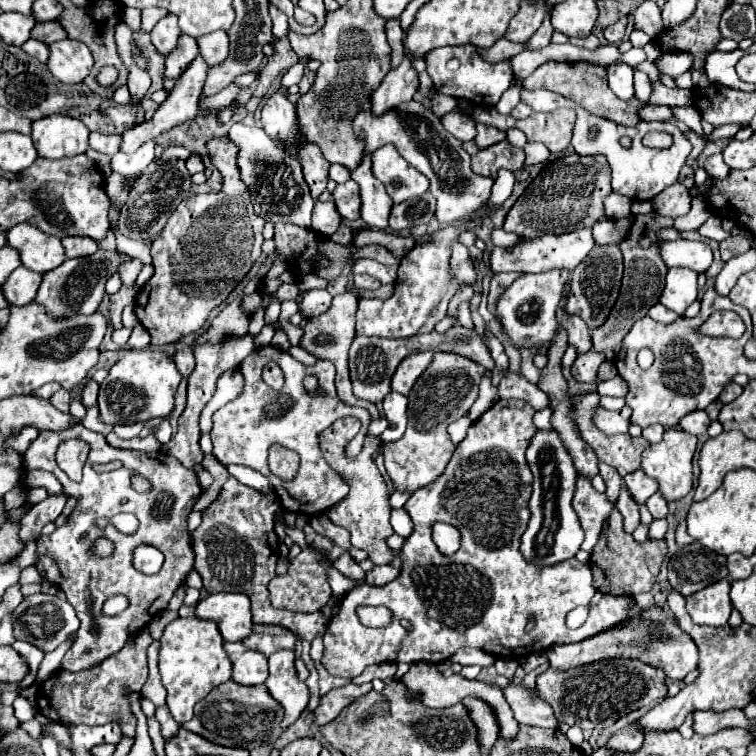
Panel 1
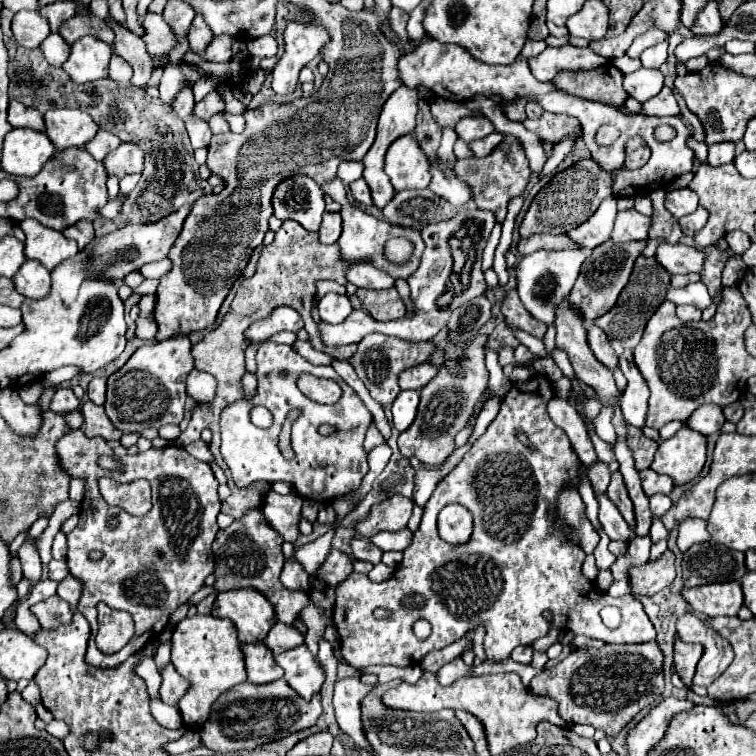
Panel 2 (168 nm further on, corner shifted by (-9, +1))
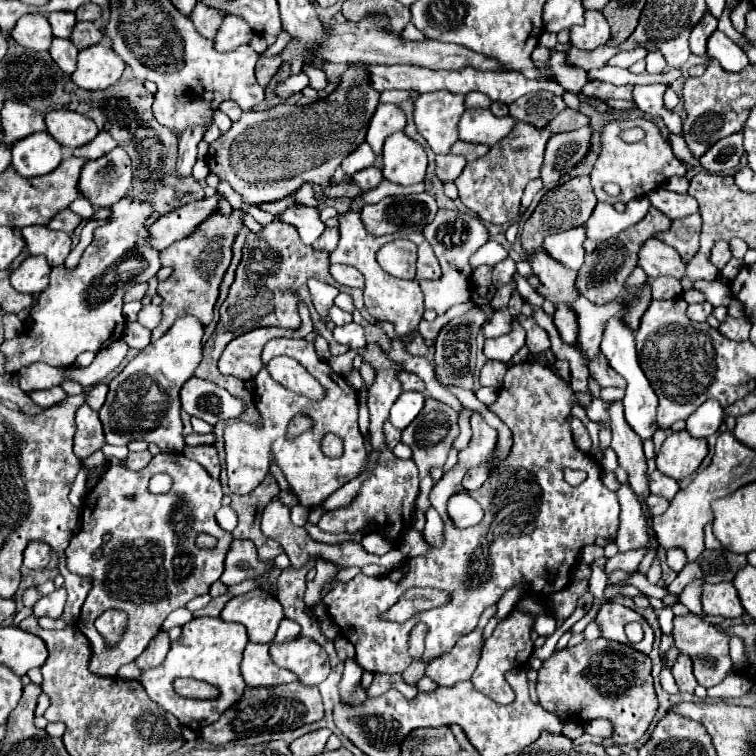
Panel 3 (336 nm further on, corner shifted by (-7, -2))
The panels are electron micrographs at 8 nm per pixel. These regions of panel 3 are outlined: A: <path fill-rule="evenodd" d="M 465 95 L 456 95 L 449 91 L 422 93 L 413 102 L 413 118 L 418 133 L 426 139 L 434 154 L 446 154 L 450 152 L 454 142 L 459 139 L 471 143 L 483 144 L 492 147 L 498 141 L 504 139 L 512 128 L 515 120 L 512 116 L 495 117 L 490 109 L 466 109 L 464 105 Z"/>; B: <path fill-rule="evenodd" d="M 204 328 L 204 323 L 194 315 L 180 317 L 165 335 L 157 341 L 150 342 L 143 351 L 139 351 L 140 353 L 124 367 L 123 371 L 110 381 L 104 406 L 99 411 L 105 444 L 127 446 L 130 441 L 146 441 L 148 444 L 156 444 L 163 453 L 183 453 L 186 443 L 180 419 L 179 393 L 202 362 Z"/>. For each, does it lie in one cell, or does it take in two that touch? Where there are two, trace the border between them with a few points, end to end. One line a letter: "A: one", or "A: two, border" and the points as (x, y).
A: two, border (466, 109), (457, 122), (458, 138)
B: one

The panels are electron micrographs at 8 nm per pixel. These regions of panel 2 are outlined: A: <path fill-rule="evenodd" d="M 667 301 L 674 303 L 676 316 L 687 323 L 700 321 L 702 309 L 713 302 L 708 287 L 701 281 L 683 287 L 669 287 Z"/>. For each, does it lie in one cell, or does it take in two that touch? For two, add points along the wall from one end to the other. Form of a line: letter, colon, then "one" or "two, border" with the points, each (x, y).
A: two, border (675, 305), (691, 304), (701, 310)

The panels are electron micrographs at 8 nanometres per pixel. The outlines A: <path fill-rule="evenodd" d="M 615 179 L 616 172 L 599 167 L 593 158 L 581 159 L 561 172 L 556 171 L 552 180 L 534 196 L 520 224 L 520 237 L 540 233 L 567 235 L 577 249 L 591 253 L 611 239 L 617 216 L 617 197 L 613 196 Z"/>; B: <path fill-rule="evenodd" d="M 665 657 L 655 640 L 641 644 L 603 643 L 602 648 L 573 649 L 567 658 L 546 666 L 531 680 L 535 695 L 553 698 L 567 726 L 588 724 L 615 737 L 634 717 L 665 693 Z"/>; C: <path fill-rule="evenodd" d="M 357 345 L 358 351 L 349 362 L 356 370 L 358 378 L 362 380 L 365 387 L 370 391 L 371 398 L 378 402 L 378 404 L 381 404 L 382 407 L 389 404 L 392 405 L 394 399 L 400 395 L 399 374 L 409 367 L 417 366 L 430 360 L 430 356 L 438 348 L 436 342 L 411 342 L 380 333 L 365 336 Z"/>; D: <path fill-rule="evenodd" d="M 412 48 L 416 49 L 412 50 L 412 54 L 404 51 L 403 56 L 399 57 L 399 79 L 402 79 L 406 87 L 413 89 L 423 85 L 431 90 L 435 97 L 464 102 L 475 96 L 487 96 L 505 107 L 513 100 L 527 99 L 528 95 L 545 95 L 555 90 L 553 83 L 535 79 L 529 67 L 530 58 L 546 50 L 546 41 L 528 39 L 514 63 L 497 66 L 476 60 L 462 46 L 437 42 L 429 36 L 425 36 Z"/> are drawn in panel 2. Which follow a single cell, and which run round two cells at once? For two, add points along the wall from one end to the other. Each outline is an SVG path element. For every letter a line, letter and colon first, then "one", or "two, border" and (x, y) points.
A: two, border (612, 195), (609, 195), (586, 221), (573, 227), (567, 234)
B: one
C: one
D: one

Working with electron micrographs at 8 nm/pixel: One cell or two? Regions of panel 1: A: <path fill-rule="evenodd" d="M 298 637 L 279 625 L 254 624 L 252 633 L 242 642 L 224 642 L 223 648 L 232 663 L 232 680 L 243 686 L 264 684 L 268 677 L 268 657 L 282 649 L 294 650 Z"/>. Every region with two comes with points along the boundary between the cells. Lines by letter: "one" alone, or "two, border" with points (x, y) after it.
A: two, border (242, 641), (248, 648), (260, 651), (267, 658)

